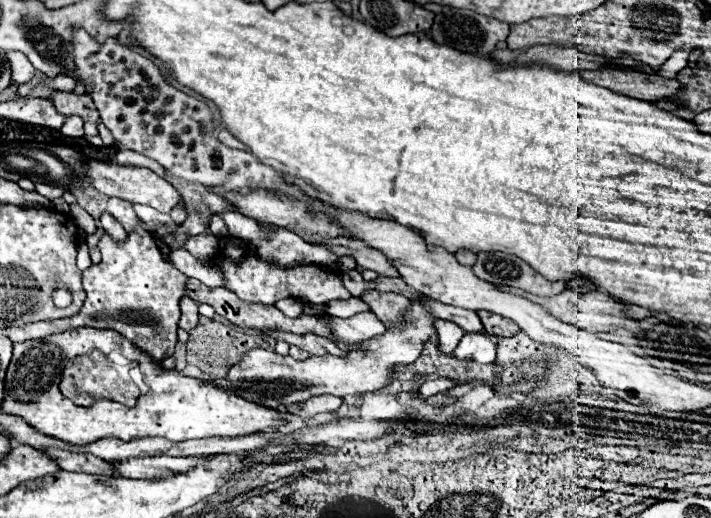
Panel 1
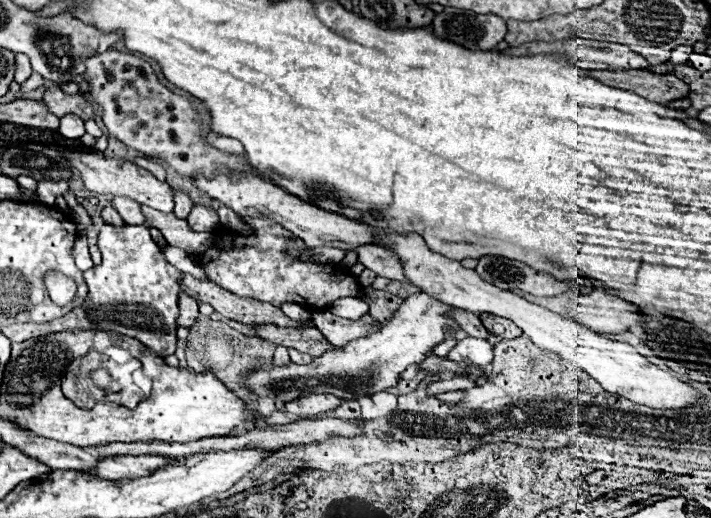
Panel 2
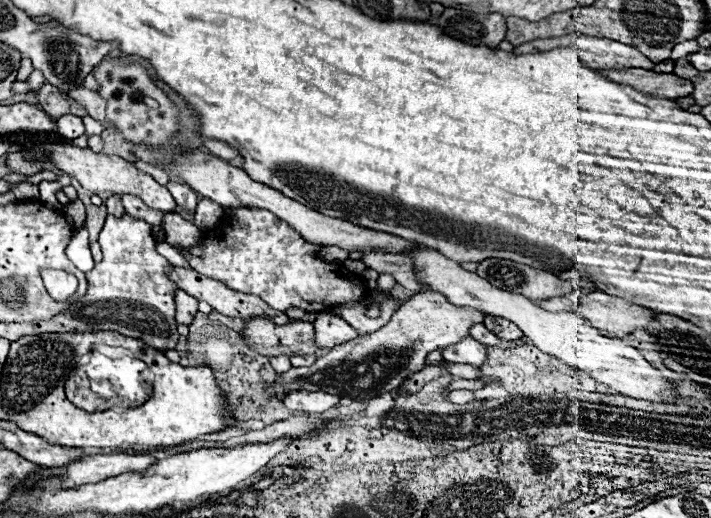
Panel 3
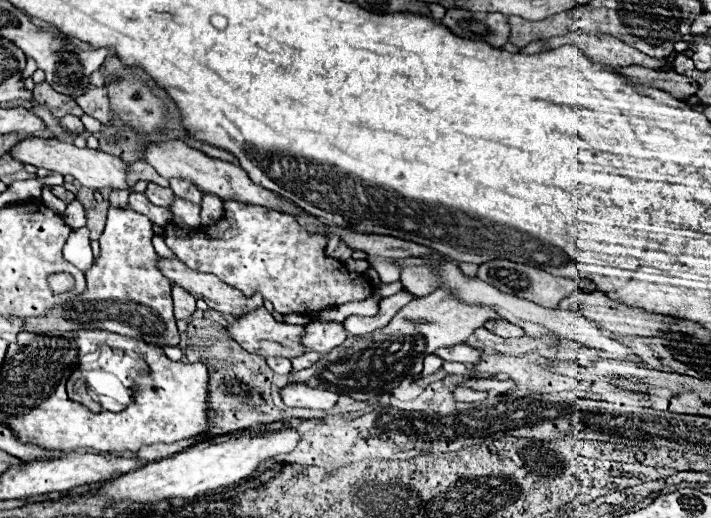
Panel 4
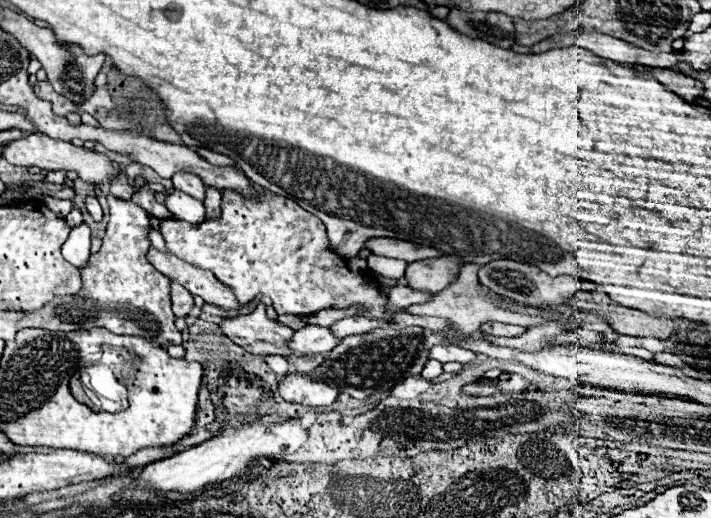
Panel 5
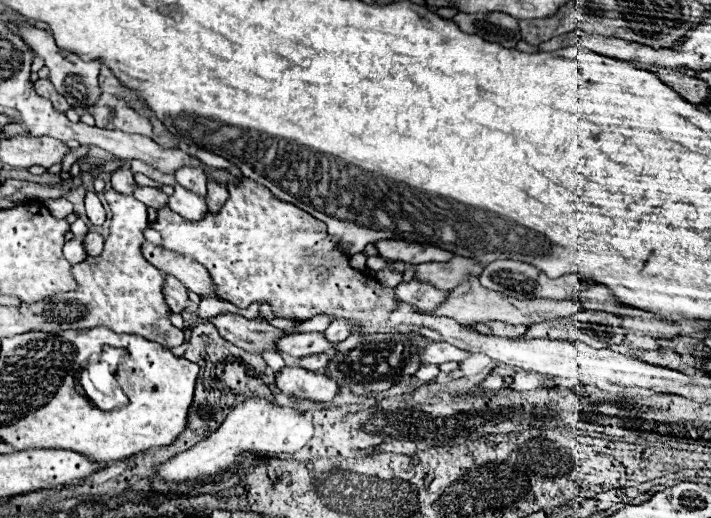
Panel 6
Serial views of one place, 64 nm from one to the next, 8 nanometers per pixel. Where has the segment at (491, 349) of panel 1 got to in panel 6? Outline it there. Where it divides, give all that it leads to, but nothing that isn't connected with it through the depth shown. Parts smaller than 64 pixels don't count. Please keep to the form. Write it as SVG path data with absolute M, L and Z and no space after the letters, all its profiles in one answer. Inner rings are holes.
M432 342L428 344L422 352L420 358L424 364L442 364L442 362L462 362L470 354L462 352L460 348L454 348L452 344L442 344L442 342Z

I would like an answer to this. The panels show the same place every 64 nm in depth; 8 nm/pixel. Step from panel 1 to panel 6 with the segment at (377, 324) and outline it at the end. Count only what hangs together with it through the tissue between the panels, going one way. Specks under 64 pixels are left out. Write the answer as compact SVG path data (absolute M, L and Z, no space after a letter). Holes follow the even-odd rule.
M302 332L302 334L292 334L292 336L278 340L280 354L294 356L294 358L330 352L332 348L334 348L334 344L328 344L328 340L324 338L322 332Z

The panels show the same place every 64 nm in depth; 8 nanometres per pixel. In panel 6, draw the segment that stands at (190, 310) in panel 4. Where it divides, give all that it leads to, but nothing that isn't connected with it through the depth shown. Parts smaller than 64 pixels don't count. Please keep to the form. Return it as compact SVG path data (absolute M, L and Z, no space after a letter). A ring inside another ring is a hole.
M166 276L166 300L174 314L182 314L188 306L188 290L174 276Z

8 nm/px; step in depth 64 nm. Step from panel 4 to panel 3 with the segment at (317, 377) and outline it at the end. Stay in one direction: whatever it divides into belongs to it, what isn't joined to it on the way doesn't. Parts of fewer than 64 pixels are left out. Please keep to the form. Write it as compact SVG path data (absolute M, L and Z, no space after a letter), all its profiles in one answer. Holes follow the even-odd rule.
M427 290L414 294L394 312L390 322L378 332L358 336L346 344L340 344L338 348L328 350L312 366L290 368L288 372L278 374L278 378L282 378L280 396L284 398L286 394L296 390L316 392L320 388L340 398L366 400L382 392L392 392L404 382L406 374L424 368L428 352L458 344L462 338L468 336L470 326L482 320L482 312L448 304L448 300L439 292Z

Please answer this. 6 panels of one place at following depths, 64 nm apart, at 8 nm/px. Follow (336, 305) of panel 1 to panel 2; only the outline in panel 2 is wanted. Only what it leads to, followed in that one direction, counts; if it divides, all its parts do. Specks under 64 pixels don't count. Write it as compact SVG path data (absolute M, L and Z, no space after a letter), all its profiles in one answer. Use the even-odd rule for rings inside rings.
M342 298L330 304L330 312L346 320L358 320L358 316L366 314L366 302L360 298Z

